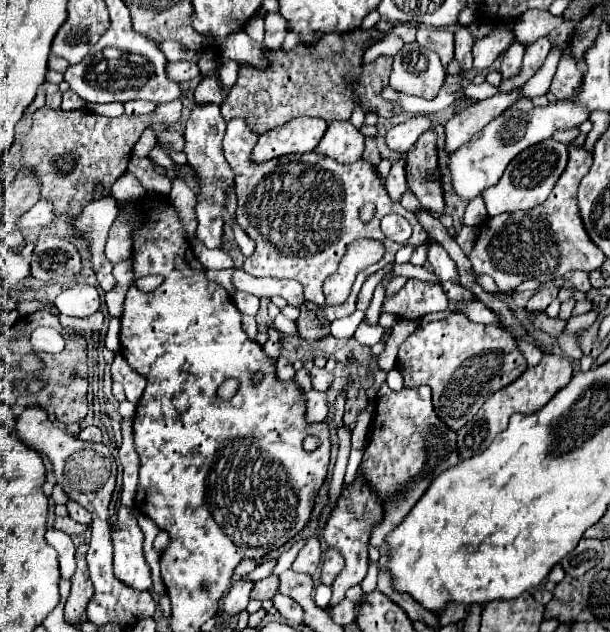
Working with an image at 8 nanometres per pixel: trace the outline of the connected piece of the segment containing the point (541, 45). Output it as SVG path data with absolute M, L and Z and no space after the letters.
M544 35L540 37L536 43L532 43L530 47L526 47L526 53L524 53L524 61L522 61L522 71L518 77L514 79L508 79L508 81L502 81L500 85L500 91L512 91L514 87L520 87L524 85L546 61L548 53L552 49L552 43L550 43L550 37Z

